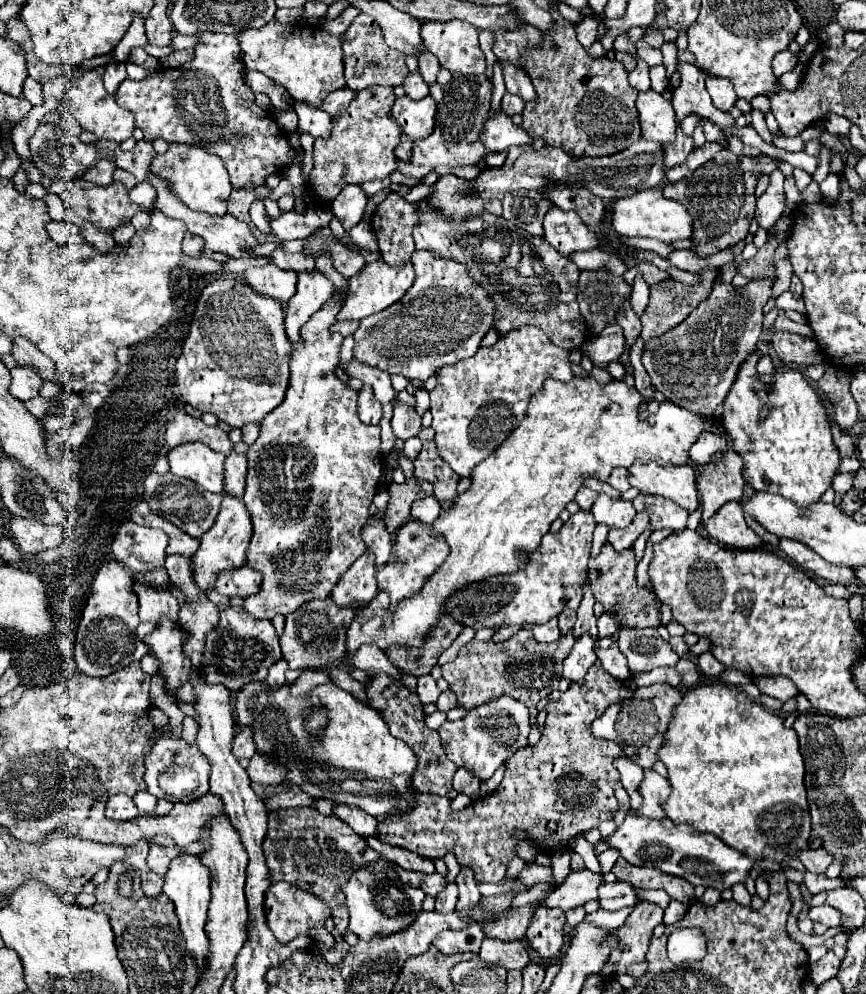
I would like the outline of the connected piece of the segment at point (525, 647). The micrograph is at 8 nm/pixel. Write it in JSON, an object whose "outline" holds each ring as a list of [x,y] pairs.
{"outline":[[[520,630],[516,636],[502,644],[472,640],[462,646],[454,662],[442,666],[442,676],[450,684],[450,690],[456,694],[458,706],[464,706],[466,710],[492,702],[500,696],[510,696],[530,708],[536,706],[540,698],[558,688],[562,678],[562,662],[570,654],[572,646],[572,632],[552,644],[538,644],[530,630]]]}

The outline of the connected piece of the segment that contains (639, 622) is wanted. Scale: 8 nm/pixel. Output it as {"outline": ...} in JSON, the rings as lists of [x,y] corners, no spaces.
{"outline":[[[606,542],[602,546],[602,552],[596,558],[590,558],[588,562],[590,590],[596,602],[600,602],[606,612],[616,614],[618,628],[656,628],[660,626],[662,602],[656,598],[656,594],[650,588],[642,588],[636,584],[636,564],[638,562],[632,548],[616,552]]]}

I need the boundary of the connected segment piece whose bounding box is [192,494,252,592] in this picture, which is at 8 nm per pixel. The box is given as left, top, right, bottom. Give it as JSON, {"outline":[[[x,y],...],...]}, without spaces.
{"outline":[[[226,494],[212,530],[208,530],[200,538],[200,548],[196,550],[196,554],[192,558],[192,574],[194,574],[196,586],[202,592],[206,592],[206,590],[214,588],[216,578],[222,570],[232,570],[232,568],[244,566],[246,548],[248,548],[250,538],[252,538],[252,520],[248,518],[248,510],[244,510],[244,502],[240,498],[232,498]]]}

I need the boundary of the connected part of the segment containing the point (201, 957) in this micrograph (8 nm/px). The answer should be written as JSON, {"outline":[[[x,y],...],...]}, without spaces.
{"outline":[[[184,848],[180,854],[170,862],[168,872],[164,874],[164,888],[162,892],[176,904],[176,914],[180,918],[180,930],[186,940],[186,948],[192,952],[198,972],[204,972],[206,958],[208,958],[208,936],[204,932],[204,924],[208,918],[208,902],[210,902],[210,874],[208,868],[200,862],[198,856],[188,854]]]}

